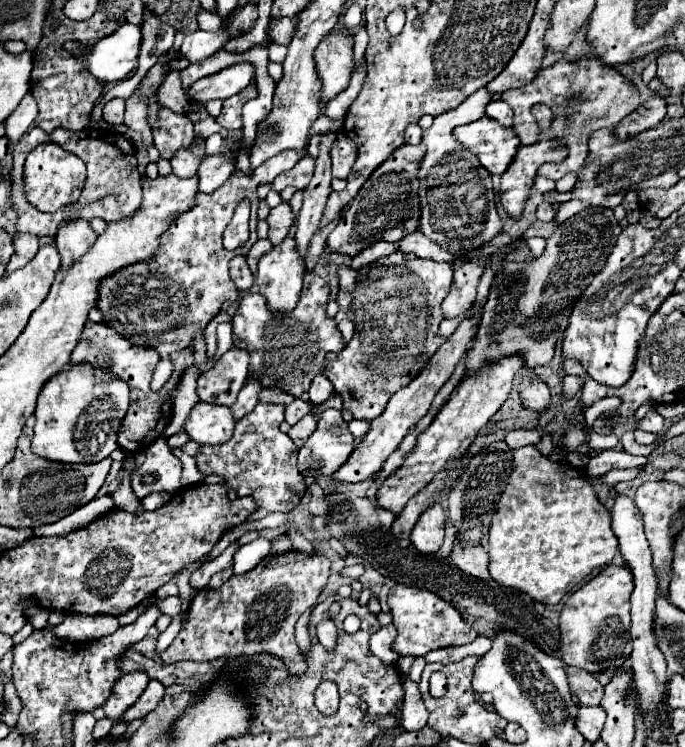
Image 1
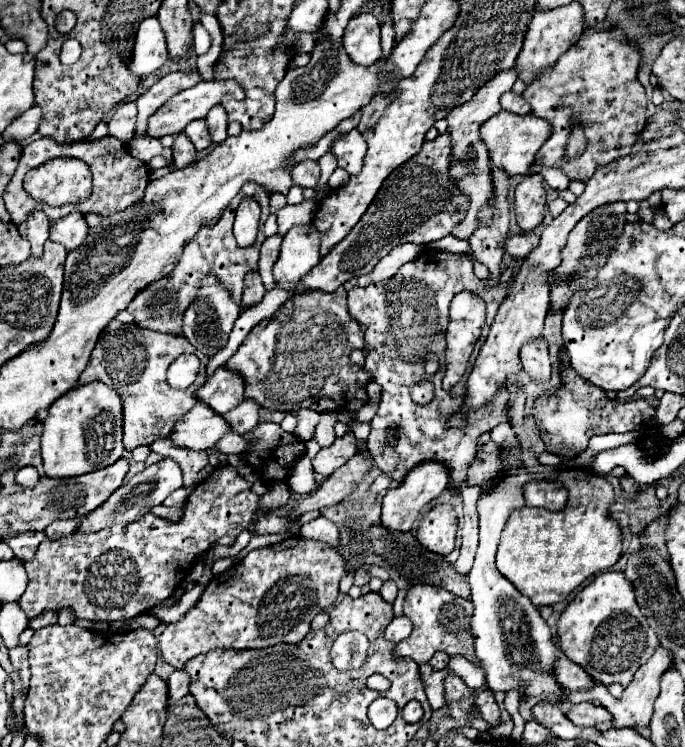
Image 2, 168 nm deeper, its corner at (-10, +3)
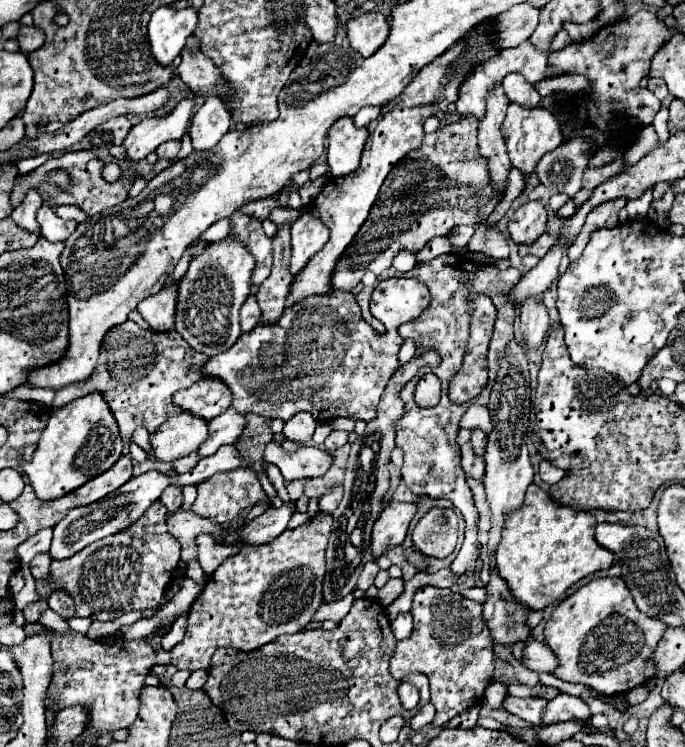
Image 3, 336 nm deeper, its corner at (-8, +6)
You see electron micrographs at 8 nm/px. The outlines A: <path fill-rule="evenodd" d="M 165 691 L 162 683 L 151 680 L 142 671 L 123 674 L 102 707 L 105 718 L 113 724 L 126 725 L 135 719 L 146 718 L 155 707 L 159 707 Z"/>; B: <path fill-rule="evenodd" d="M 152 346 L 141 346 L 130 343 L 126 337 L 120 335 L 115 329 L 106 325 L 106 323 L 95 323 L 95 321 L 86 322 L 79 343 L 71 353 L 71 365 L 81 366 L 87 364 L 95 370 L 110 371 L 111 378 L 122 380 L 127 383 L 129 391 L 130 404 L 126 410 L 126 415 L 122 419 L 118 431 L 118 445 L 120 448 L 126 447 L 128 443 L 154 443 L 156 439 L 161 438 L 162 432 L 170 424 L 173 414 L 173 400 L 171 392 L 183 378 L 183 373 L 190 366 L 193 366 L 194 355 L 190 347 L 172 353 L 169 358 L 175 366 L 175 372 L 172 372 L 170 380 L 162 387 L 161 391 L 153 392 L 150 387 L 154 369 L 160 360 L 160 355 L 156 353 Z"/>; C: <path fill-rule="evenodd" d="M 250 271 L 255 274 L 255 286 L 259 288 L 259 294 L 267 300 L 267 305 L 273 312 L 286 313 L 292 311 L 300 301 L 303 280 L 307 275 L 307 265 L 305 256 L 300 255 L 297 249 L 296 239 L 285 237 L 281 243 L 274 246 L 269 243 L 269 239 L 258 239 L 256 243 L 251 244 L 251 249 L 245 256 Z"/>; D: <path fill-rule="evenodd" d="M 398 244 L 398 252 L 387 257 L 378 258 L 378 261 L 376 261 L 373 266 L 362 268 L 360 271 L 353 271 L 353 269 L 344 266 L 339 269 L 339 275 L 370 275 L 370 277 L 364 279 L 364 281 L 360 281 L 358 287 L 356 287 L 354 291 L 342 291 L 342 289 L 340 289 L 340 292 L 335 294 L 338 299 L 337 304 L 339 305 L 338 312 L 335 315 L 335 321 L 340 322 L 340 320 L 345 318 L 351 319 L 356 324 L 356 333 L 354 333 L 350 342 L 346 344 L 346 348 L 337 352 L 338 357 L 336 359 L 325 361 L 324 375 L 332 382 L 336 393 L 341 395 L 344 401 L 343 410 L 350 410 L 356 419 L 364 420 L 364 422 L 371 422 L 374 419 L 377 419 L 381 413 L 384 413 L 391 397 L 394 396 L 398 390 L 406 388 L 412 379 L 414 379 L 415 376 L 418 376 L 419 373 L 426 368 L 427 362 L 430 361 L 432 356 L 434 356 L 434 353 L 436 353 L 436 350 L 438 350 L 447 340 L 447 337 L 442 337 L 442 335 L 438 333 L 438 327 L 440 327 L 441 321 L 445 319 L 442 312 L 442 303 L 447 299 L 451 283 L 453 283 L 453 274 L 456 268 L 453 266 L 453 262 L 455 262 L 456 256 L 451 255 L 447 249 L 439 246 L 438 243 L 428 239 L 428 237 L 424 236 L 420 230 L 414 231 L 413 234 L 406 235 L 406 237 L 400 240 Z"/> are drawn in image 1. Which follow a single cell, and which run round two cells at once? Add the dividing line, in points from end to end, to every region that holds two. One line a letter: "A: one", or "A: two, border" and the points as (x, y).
A: two, border (151, 680), (124, 714), (124, 722)
B: one
C: two, border (272, 246), (258, 260), (256, 274)
D: two, border (399, 250), (429, 259), (452, 262)

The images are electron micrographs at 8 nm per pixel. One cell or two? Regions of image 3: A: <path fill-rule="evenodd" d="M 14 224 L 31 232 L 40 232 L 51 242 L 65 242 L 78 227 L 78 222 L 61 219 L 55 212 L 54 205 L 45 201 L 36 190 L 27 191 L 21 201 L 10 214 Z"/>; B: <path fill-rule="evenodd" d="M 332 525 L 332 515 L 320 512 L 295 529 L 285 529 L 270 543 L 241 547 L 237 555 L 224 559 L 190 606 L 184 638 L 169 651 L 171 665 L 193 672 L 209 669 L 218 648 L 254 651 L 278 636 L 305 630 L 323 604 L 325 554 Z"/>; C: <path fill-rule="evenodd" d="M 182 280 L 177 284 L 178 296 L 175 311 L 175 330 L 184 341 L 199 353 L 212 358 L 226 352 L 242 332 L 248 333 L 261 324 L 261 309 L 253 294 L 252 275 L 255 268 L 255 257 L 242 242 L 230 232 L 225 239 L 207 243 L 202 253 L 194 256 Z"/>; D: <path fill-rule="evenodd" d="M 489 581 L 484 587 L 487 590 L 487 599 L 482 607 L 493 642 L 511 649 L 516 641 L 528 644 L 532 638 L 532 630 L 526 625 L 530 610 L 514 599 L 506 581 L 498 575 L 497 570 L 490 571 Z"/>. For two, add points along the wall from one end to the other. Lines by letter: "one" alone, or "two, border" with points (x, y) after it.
A: two, border (44, 200), (35, 214), (39, 231)
B: one
C: two, border (252, 294), (239, 308), (238, 322), (242, 331)
D: one

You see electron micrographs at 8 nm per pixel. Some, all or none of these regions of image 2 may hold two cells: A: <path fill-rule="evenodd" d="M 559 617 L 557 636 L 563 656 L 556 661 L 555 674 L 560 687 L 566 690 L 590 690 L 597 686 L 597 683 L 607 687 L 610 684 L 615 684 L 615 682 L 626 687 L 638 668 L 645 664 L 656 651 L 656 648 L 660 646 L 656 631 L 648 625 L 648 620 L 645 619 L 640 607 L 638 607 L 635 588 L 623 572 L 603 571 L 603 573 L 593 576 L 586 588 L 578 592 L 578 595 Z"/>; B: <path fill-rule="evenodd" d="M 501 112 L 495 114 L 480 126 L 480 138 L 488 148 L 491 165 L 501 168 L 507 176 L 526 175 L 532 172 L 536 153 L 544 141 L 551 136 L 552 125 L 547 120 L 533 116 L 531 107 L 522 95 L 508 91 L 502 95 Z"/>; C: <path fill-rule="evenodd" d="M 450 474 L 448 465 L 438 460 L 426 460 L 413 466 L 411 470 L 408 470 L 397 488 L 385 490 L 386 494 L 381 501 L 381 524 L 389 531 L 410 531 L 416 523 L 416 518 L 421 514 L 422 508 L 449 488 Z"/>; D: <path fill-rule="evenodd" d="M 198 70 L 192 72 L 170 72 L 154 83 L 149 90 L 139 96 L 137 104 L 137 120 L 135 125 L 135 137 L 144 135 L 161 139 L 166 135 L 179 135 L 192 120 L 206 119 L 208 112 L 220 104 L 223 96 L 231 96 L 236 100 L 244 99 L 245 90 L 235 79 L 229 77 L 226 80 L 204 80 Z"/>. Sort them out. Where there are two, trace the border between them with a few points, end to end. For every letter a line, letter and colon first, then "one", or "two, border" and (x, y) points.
A: two, border (563, 655), (578, 664), (596, 683)
B: two, border (501, 109), (503, 108), (521, 115), (525, 113), (530, 114)
C: one
D: two, border (201, 81), (179, 91), (164, 103), (147, 120), (146, 134)

